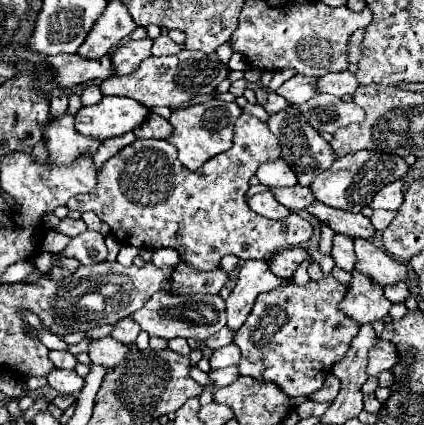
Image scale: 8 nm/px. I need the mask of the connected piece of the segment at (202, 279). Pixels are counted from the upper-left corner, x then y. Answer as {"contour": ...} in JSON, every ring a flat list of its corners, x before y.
{"contour":[[180,262,170,280,172,294,218,294,226,284,228,274,220,268,214,268,210,272,198,272,186,262]]}

